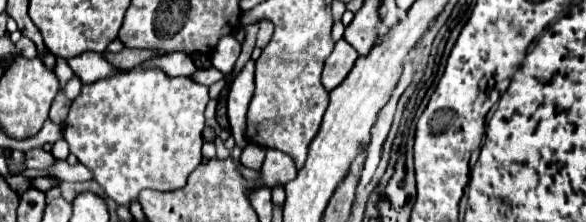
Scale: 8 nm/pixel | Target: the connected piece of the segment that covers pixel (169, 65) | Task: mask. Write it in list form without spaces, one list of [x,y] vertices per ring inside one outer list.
[[[173,52],[167,56],[151,58],[139,66],[141,68],[161,68],[167,76],[191,76],[197,70],[193,60],[183,52]]]

